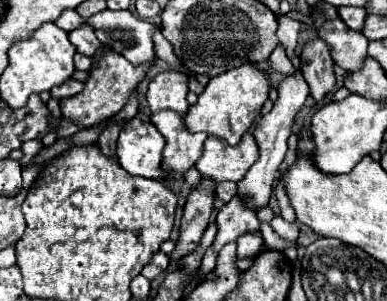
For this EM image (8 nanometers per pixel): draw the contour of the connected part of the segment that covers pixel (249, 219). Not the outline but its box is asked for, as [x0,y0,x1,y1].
[213,197,261,253]

